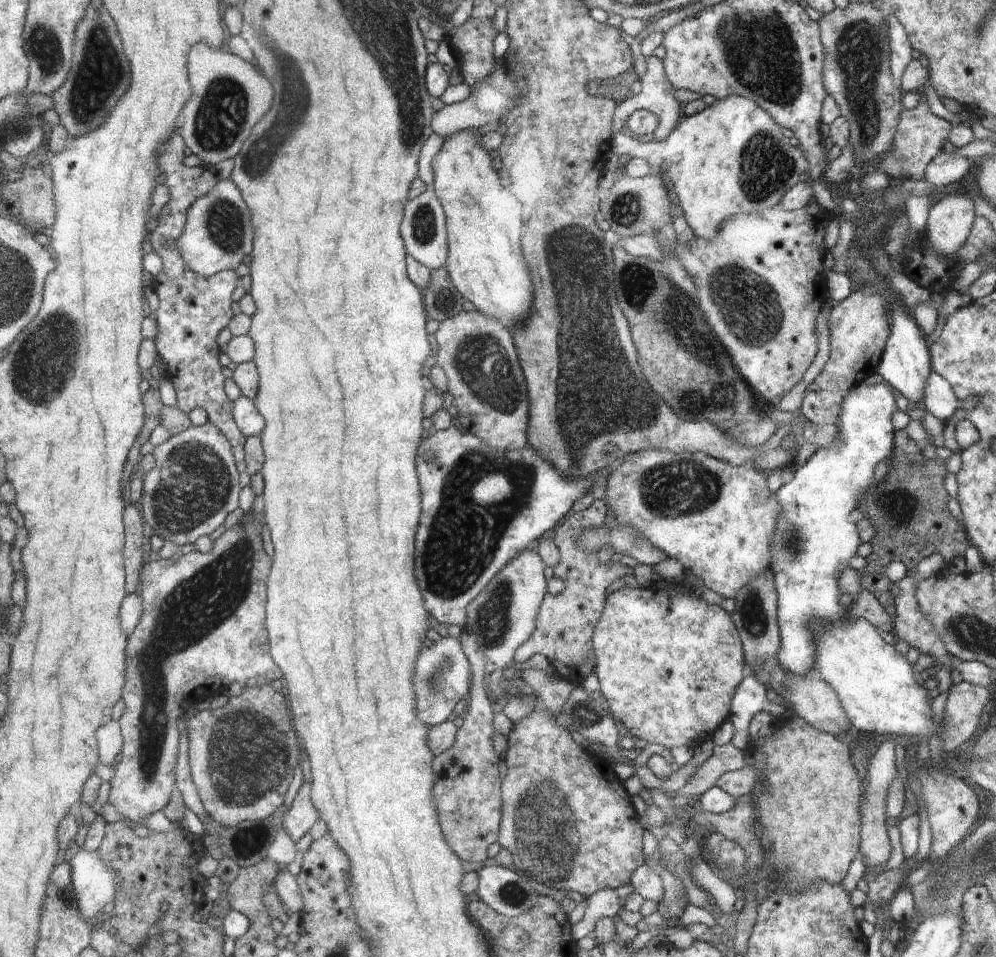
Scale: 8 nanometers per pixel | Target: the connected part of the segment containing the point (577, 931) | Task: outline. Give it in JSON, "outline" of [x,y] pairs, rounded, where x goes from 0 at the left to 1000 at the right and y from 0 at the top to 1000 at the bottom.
{"outline":[[[606,929],[593,934],[588,938],[586,958],[580,969],[574,971],[576,982],[582,982],[597,972],[597,966],[606,958],[620,959],[624,953],[626,945],[616,929]]]}

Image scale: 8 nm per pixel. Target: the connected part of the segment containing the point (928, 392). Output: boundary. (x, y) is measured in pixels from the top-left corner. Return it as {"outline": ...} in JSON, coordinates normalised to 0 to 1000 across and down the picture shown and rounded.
{"outline":[[[936,388],[931,395],[925,425],[950,441],[961,426],[956,404],[949,395]]]}

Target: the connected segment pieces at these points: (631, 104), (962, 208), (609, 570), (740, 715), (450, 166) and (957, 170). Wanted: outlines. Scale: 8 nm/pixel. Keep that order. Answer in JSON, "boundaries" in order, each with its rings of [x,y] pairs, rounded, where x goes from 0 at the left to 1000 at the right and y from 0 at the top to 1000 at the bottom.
{"boundaries":[[[[653,57],[648,61],[649,73],[644,80],[641,80],[645,85],[644,96],[641,99],[634,98],[631,103],[629,103],[622,110],[622,119],[616,121],[616,127],[618,127],[618,139],[628,136],[629,133],[629,121],[638,113],[648,113],[652,115],[662,127],[661,134],[656,138],[656,144],[659,147],[668,147],[669,144],[675,142],[675,138],[679,131],[683,127],[686,119],[687,109],[682,108],[677,102],[678,92],[673,88],[670,83],[667,68],[665,63],[657,57]]],[[[966,202],[944,206],[935,215],[929,235],[937,260],[955,269],[969,254],[980,226],[976,206]]],[[[598,521],[588,533],[568,541],[557,554],[555,563],[561,572],[561,588],[555,594],[555,601],[565,606],[567,614],[558,623],[547,622],[541,642],[542,662],[538,662],[534,671],[526,671],[517,681],[518,692],[528,692],[536,683],[546,683],[555,700],[560,702],[559,706],[576,716],[582,716],[588,708],[598,708],[598,683],[593,672],[596,655],[614,621],[614,608],[629,600],[637,600],[636,594],[626,587],[617,584],[603,587],[598,576],[589,576],[579,567],[586,555],[603,553],[608,545],[609,532],[608,525]]],[[[749,700],[737,722],[732,742],[737,762],[733,776],[744,784],[752,780],[752,757],[759,745],[771,745],[779,750],[786,750],[790,746],[787,737],[771,730],[769,721],[770,717]]],[[[466,135],[451,141],[440,161],[436,163],[434,171],[434,196],[443,211],[447,226],[451,253],[447,279],[453,287],[454,297],[465,311],[472,313],[479,323],[497,330],[513,345],[529,333],[536,315],[536,296],[533,294],[533,284],[524,262],[523,211],[502,192],[502,182],[498,182],[498,178],[494,176],[494,167],[488,156],[482,153],[482,142],[476,135]]],[[[944,159],[931,173],[927,188],[936,195],[948,196],[950,192],[960,190],[972,182],[976,172],[980,173],[979,167],[969,166],[957,160]]]]}

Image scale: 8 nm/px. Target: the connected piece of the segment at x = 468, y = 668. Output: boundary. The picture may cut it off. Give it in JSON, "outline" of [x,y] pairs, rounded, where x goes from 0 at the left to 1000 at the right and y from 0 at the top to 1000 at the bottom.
{"outline":[[[449,664],[434,671],[434,675],[425,677],[417,692],[418,713],[417,743],[424,755],[429,760],[444,758],[446,753],[455,754],[458,738],[473,728],[473,719],[478,717],[478,696],[474,696],[474,688],[470,688],[470,679],[466,679],[466,671]]]}

